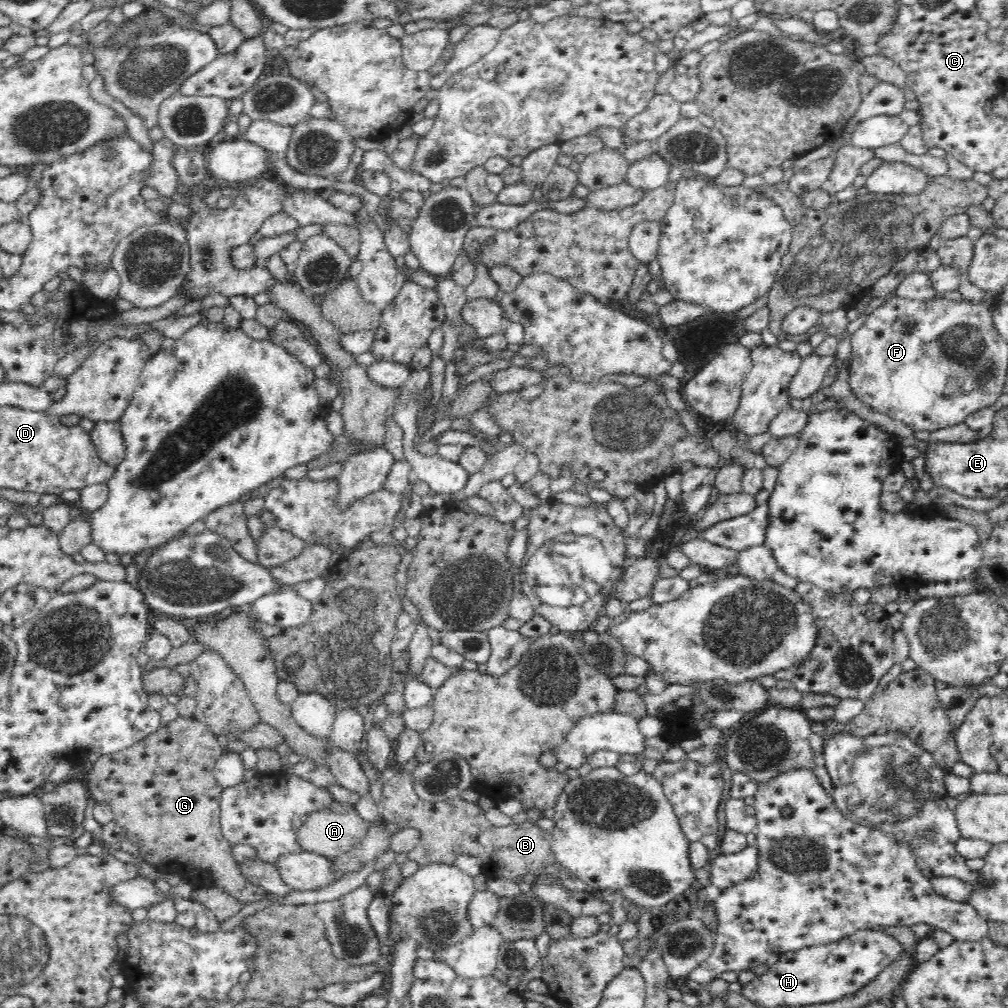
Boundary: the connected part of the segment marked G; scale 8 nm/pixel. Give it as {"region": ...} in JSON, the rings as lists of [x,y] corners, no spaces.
{"region":[[[195,717],[176,718],[130,748],[114,754],[101,755],[83,781],[97,803],[110,805],[116,824],[125,828],[125,838],[136,847],[144,861],[154,864],[164,874],[172,873],[190,881],[202,878],[203,870],[210,873],[210,884],[231,894],[240,903],[261,900],[266,890],[250,884],[238,871],[238,863],[231,854],[232,845],[221,831],[220,802],[223,788],[213,776],[214,766],[223,756],[218,738],[209,727]]]}

